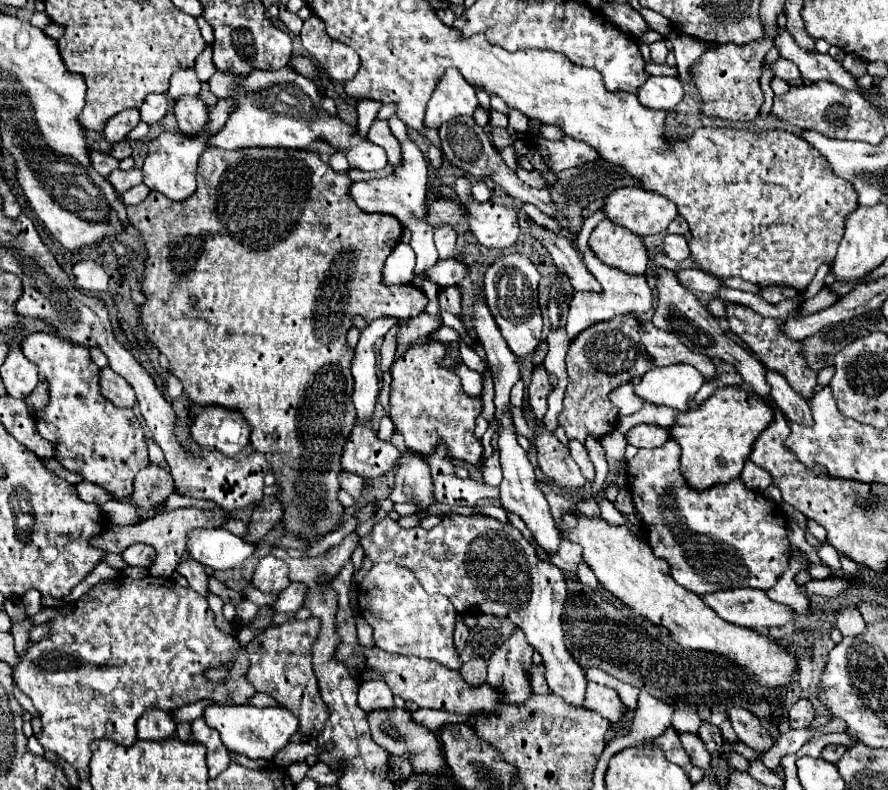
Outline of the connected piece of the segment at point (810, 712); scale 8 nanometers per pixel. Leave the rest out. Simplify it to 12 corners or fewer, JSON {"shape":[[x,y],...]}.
{"shape":[[806,698],[790,708],[790,728],[810,728],[814,708]]}

